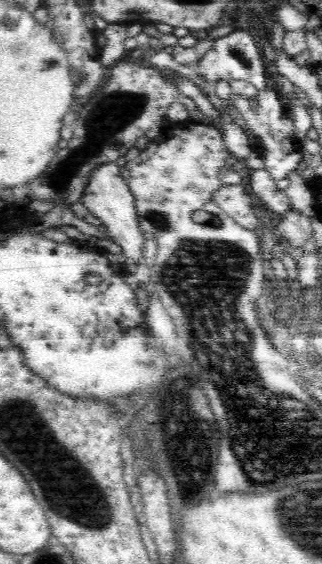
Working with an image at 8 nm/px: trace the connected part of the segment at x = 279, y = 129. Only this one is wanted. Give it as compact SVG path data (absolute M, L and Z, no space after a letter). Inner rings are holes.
M267 88L266 90L258 91L255 96L246 98L242 95L232 94L232 100L225 102L228 111L234 109L242 115L246 125L252 129L252 133L256 138L257 149L263 158L266 171L272 175L274 181L286 178L292 170L298 168L298 164L304 158L304 154L300 151L299 140L295 136L294 121L290 116L284 113L284 108L278 99L276 90Z

